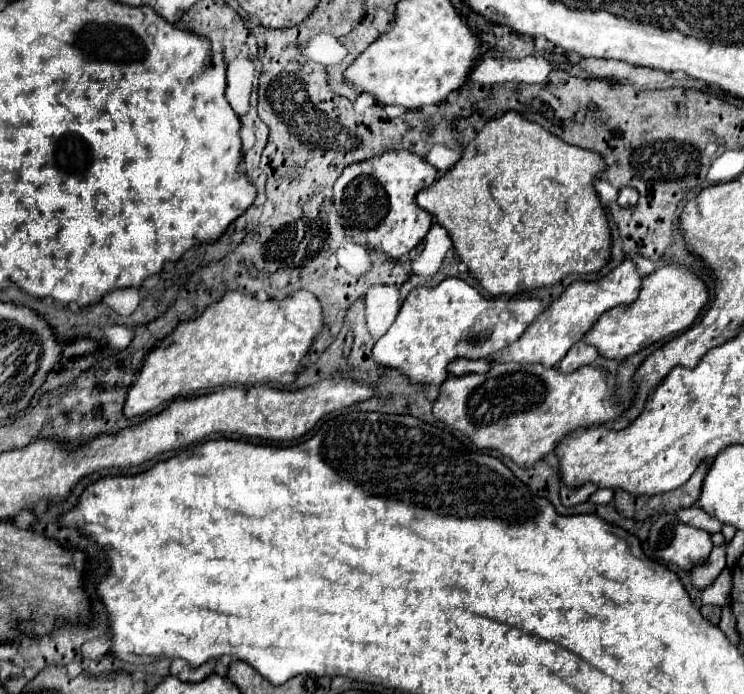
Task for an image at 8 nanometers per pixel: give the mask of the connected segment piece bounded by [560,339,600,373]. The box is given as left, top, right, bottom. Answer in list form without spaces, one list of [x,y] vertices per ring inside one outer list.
[[[580,339],[580,343],[574,343],[574,347],[566,353],[566,357],[560,361],[560,369],[566,373],[572,373],[584,365],[592,365],[598,359],[598,351],[596,347],[588,345],[584,339]]]

